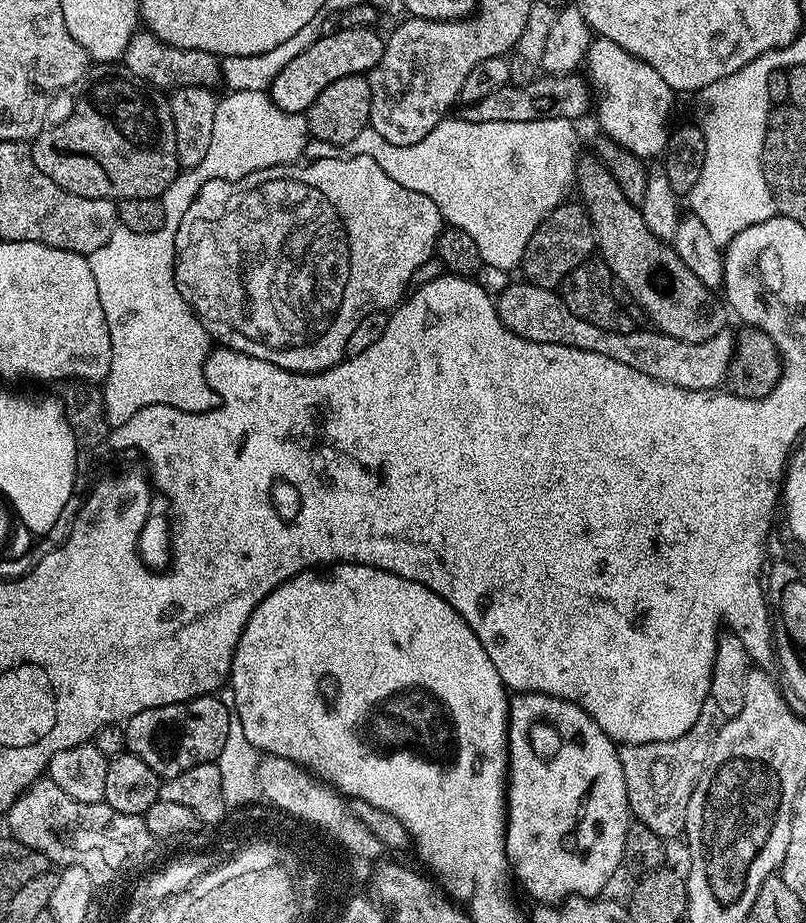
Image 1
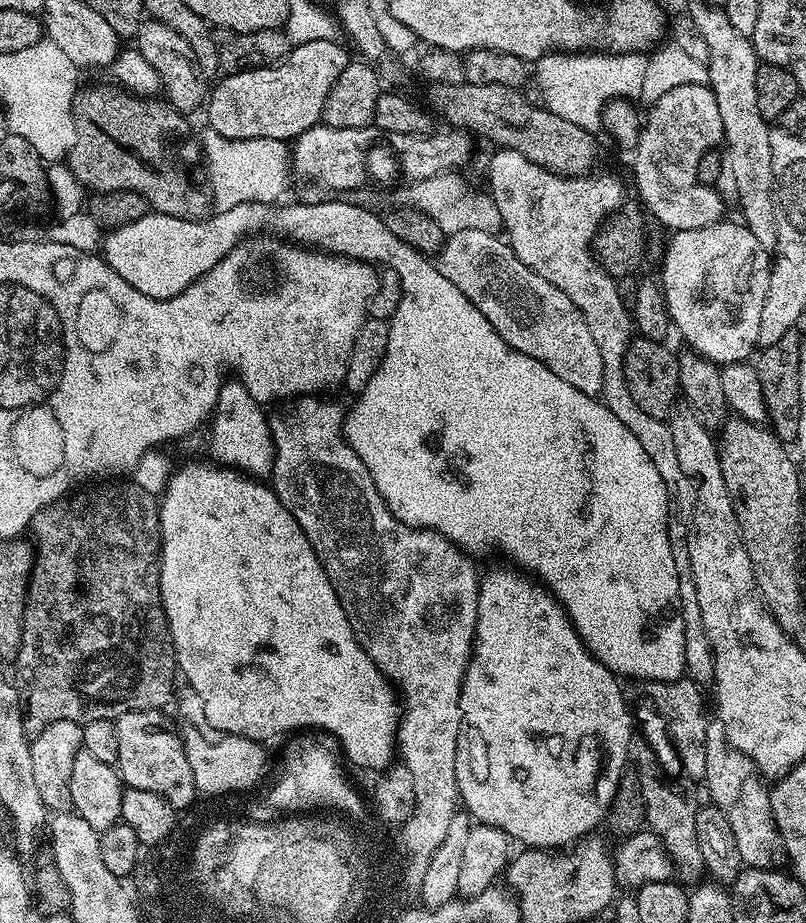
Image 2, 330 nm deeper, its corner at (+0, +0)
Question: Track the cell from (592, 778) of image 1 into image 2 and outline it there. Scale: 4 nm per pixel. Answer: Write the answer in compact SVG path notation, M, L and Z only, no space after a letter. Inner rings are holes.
M507 567L483 573L480 582L476 638L472 641L472 656L468 660L468 669L460 691L460 729L456 751L456 785L460 791L458 800L475 823L501 828L513 841L521 840L521 845L530 848L560 850L595 833L599 829L596 827L605 823L608 808L618 790L620 776L630 760L630 745L634 739L632 716L628 713L628 704L624 701L624 692L620 689L621 681L616 673L602 666L598 658L588 653L588 647L580 640L580 635L572 627L571 620L555 596L531 575L515 567Z

